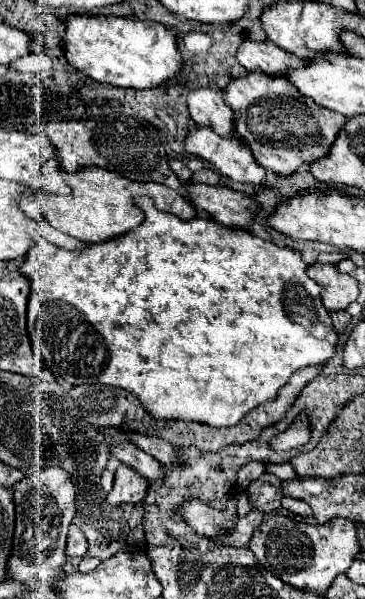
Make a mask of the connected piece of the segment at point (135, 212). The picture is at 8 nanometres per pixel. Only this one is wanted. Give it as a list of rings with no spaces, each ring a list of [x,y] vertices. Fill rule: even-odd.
[[[86,168],[86,172],[78,172],[78,176],[74,174],[68,174],[64,172],[64,180],[66,184],[72,188],[72,196],[54,196],[54,194],[34,194],[32,198],[30,196],[24,196],[20,200],[20,206],[22,210],[36,218],[36,220],[48,220],[56,230],[64,232],[64,234],[70,234],[82,242],[88,242],[88,244],[100,244],[100,242],[106,242],[106,240],[112,240],[116,236],[122,236],[126,232],[130,232],[132,228],[140,226],[144,222],[144,212],[136,206],[134,198],[136,196],[150,196],[150,198],[156,198],[156,208],[158,210],[166,210],[166,212],[172,212],[176,214],[180,220],[194,220],[198,216],[196,208],[190,206],[190,200],[186,200],[184,196],[180,196],[176,190],[170,190],[168,186],[164,184],[156,184],[156,182],[132,182],[132,180],[126,180],[124,176],[116,176],[114,172],[106,172],[102,168]]]

